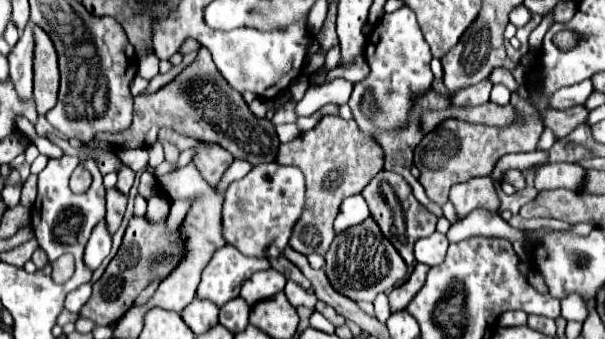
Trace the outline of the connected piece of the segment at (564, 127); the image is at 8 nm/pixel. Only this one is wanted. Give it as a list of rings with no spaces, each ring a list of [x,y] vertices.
[[[570,107],[566,111],[556,111],[556,109],[548,109],[548,111],[542,111],[542,121],[544,121],[544,127],[550,127],[558,139],[570,135],[578,125],[586,125],[586,119],[588,119],[588,109],[586,107]]]

